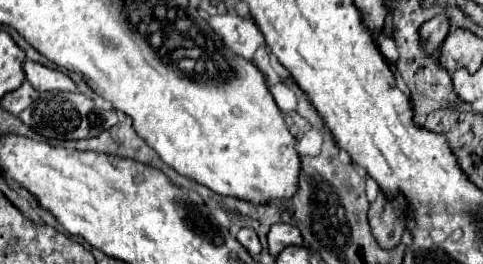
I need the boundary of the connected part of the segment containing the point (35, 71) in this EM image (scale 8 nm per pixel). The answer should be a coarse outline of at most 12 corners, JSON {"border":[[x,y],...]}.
{"border":[[34,61],[22,69],[36,91],[76,91],[62,71]]}

